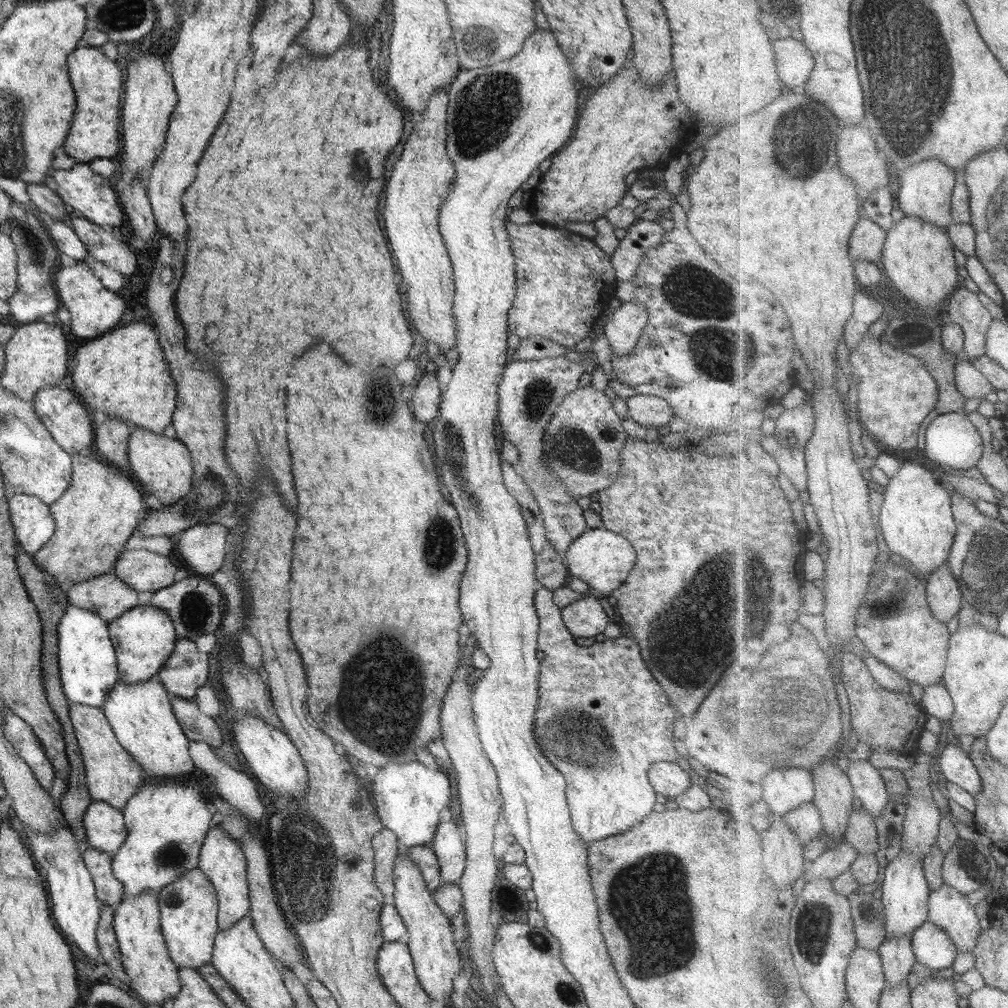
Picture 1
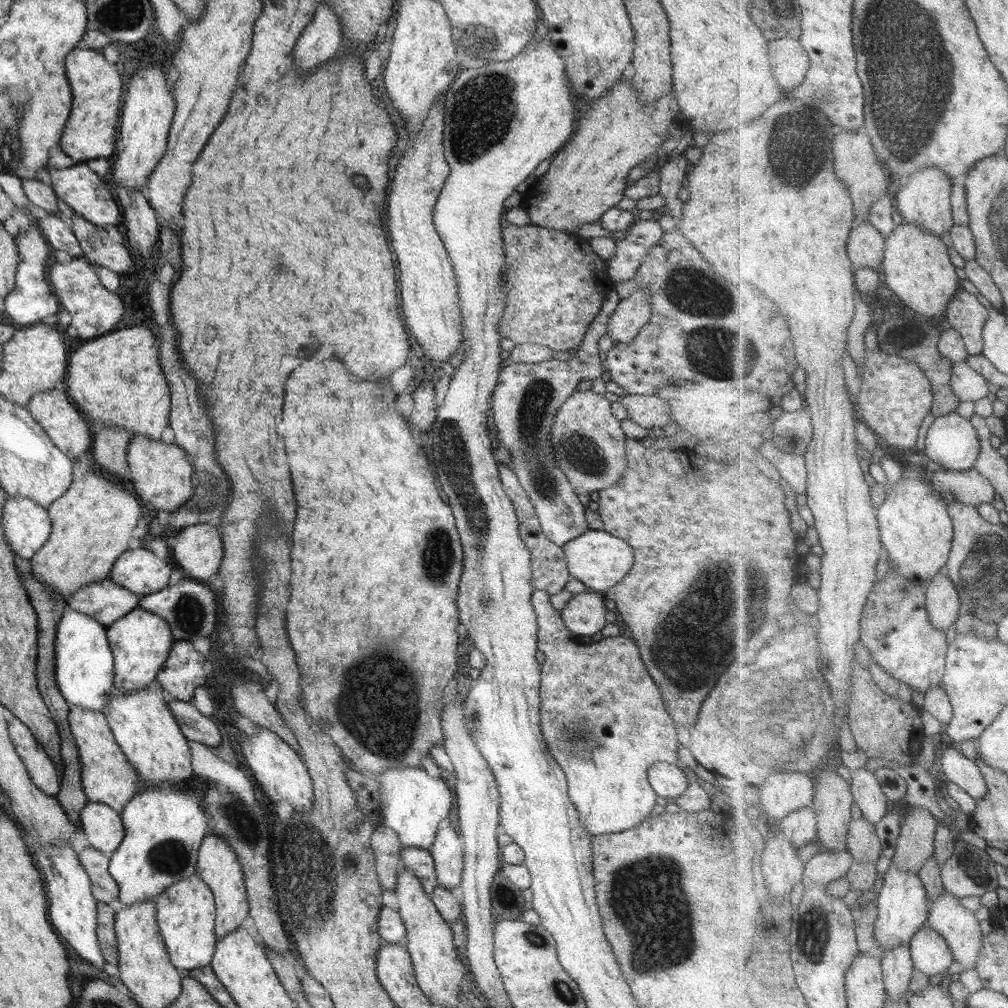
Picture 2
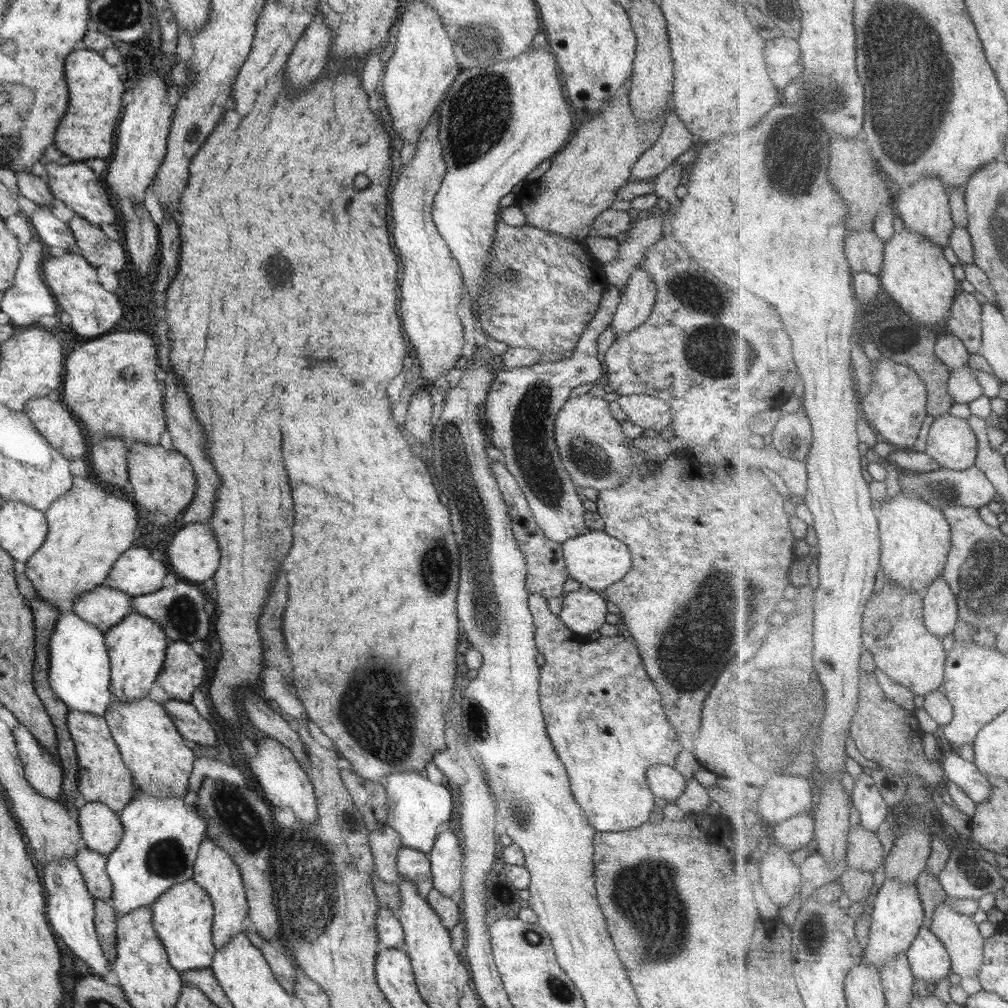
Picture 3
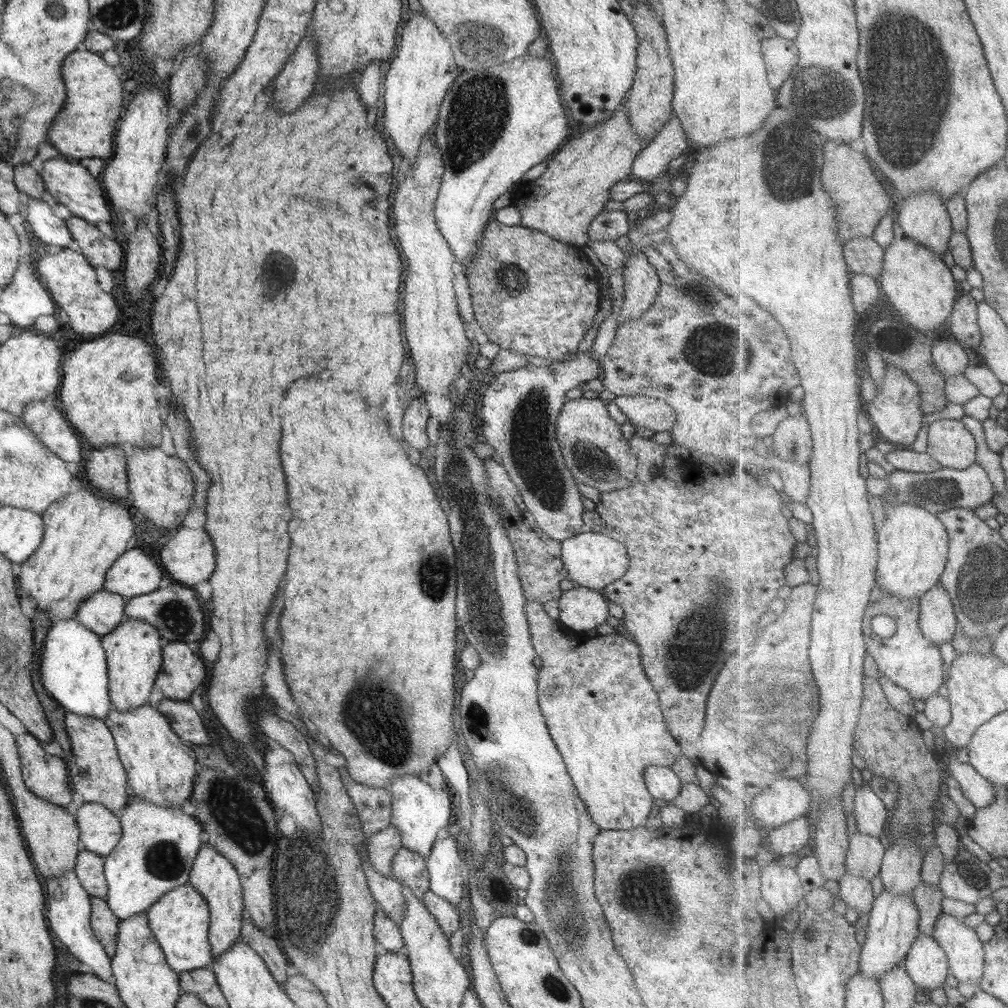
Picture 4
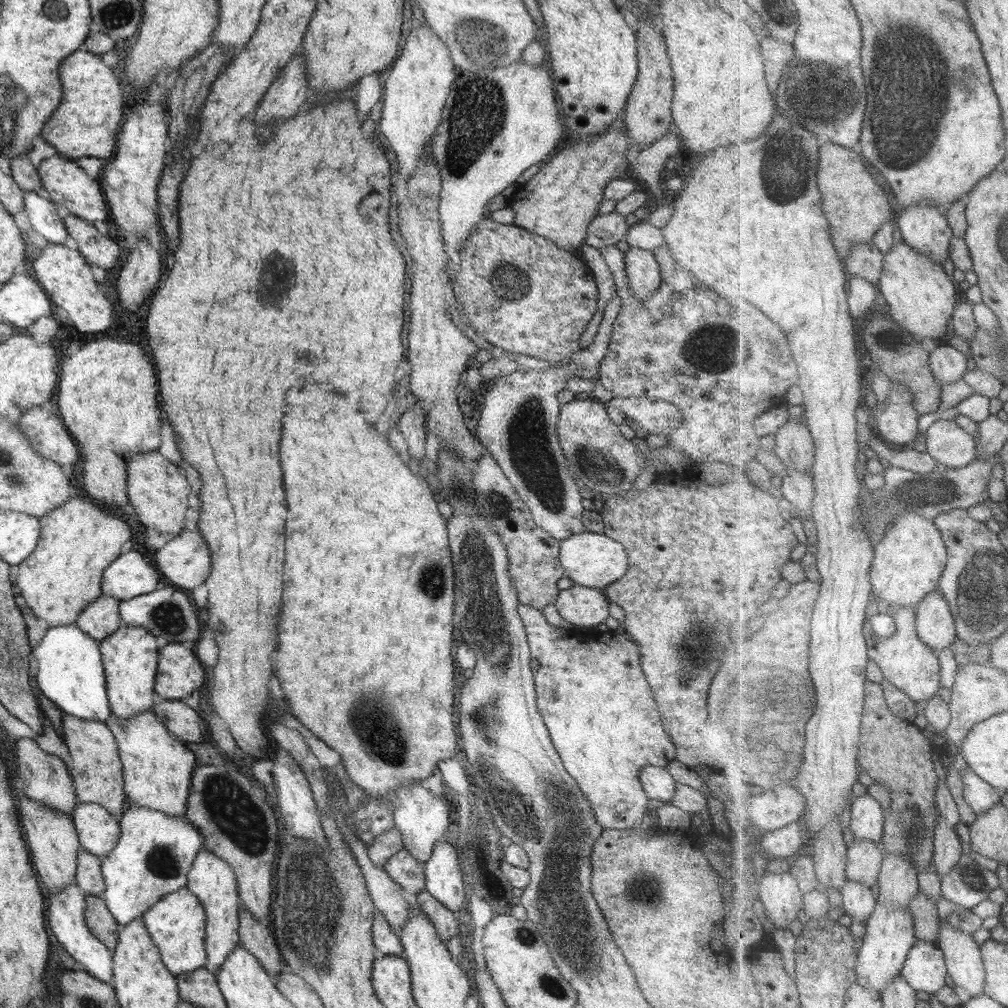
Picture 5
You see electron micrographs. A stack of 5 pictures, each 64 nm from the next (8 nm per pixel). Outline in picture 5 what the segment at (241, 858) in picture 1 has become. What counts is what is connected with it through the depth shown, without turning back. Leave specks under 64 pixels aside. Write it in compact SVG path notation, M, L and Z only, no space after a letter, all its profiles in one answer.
M201 849L192 868L187 872L187 889L198 897L206 913L205 949L208 960L204 969L216 975L217 970L228 959L228 955L239 947L239 914L242 903L239 900L236 877L227 862L215 854Z

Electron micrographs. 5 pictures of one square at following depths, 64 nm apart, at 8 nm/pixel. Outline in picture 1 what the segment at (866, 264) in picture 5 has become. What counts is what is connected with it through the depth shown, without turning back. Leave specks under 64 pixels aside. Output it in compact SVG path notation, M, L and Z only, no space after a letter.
M864 217L851 240L851 257L855 261L882 263L889 233L869 217Z

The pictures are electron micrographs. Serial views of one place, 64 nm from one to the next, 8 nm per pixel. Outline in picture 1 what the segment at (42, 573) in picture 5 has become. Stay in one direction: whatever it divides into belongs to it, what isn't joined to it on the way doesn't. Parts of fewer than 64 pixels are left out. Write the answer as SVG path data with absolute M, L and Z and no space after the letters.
M87 452L72 455L70 486L54 504L49 505L55 522L54 534L43 548L33 554L35 565L45 570L57 582L69 580L72 584L108 573L111 564L115 564L120 558L120 552L124 550L147 507L146 496L137 483L128 469L118 470L104 461L94 459Z

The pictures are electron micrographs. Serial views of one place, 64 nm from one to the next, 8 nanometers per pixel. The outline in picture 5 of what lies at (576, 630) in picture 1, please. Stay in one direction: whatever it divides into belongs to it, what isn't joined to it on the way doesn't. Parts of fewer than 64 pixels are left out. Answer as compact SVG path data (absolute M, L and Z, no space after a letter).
M574 585L561 590L553 604L572 627L593 627L609 616L610 601L600 590Z

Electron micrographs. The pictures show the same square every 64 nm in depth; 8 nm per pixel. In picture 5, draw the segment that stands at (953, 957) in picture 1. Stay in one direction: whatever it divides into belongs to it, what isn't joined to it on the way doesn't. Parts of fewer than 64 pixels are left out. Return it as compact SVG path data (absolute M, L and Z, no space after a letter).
M919 939L912 949L903 971L916 990L930 995L940 992L948 982L949 964L947 955L939 942Z

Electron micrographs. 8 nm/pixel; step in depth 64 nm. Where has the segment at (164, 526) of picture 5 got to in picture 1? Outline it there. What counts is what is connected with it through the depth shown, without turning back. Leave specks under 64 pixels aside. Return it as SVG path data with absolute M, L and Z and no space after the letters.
M133 428L127 442L129 473L138 482L139 489L144 493L153 494L158 502L172 504L191 492L193 466L190 451L175 437L154 434L141 428Z

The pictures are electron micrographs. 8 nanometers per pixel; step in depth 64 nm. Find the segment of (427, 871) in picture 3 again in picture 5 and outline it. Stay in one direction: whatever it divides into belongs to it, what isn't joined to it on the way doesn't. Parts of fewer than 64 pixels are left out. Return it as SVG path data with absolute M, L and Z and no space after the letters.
M402 850L393 854L383 865L383 869L404 890L417 893L425 888L424 862L418 862L410 853Z

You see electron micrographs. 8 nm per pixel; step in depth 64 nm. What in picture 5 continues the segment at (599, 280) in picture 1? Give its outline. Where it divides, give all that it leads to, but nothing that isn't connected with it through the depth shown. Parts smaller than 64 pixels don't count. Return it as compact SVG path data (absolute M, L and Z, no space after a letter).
M487 216L476 226L476 232L470 234L459 257L458 272L451 276L461 288L455 296L469 318L467 324L476 330L478 337L482 336L494 346L496 352L534 356L555 365L565 363L573 352L580 350L580 337L598 308L594 274L577 250L560 249L538 234L518 226L499 224Z

